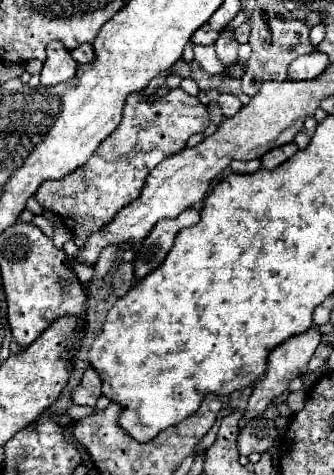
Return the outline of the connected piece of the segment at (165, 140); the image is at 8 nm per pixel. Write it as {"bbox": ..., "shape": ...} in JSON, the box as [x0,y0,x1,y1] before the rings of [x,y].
{"bbox":[34,87,210,247],"shape":[[[180,87],[170,89],[154,103],[142,99],[140,93],[132,93],[126,101],[122,123],[100,143],[100,149],[88,159],[88,165],[82,165],[76,173],[64,177],[64,181],[46,181],[34,197],[44,211],[62,217],[64,225],[74,233],[76,245],[82,247],[90,233],[102,229],[124,205],[140,195],[146,177],[158,163],[182,151],[186,141],[202,133],[208,125],[210,117],[206,105]]]}

